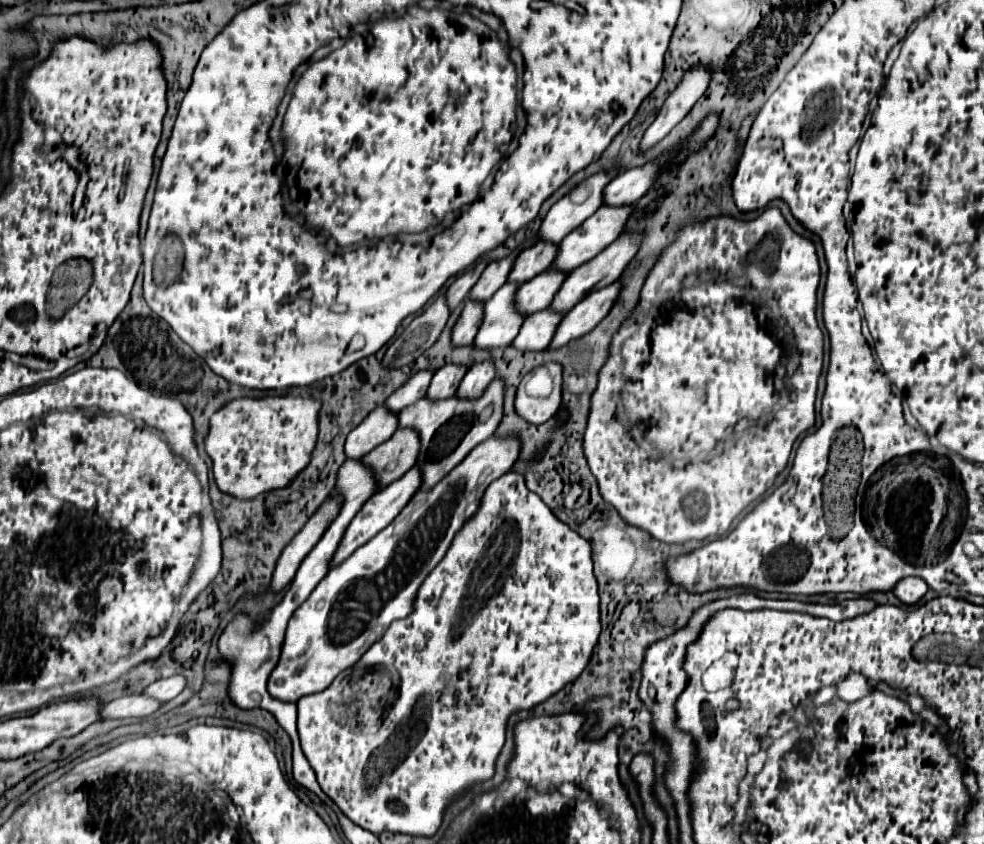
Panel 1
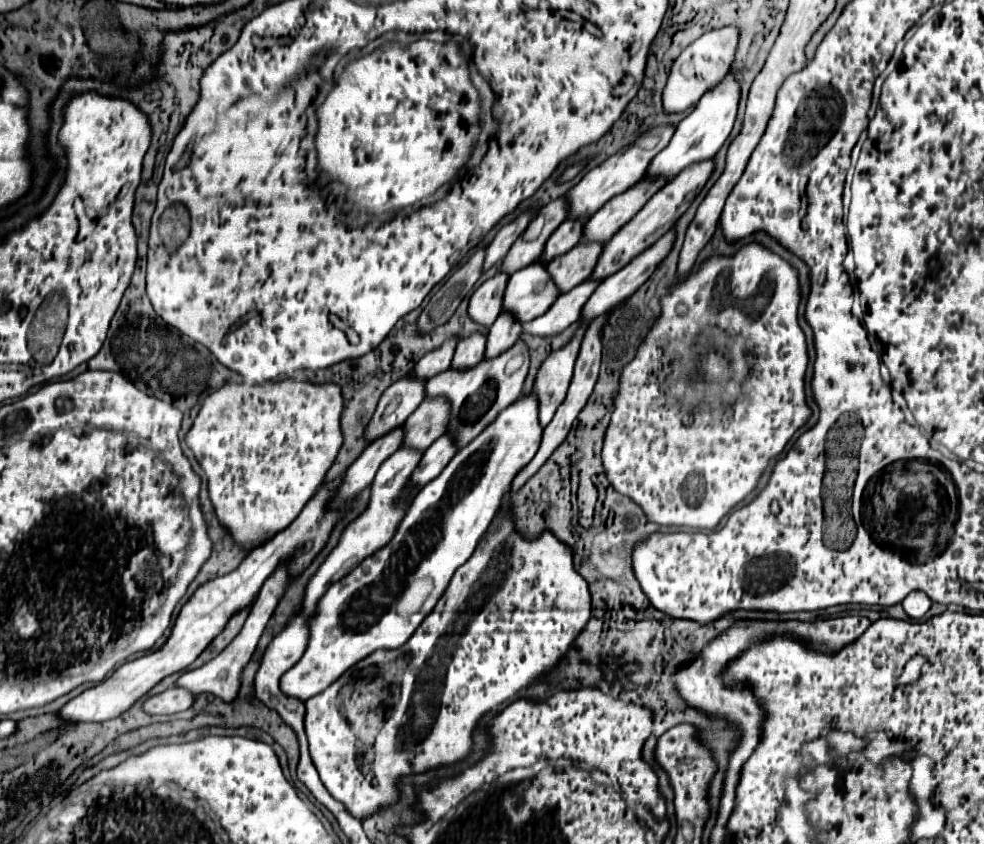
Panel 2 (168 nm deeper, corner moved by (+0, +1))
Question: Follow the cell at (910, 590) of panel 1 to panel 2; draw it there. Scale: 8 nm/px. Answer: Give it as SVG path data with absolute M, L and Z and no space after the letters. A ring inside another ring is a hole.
M913 591L913 595L907 595L903 601L903 609L913 621L921 619L929 611L929 607L931 607L931 599L921 591Z

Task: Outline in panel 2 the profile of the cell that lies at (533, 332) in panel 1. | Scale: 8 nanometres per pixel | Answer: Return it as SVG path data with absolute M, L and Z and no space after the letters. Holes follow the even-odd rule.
M589 279L589 281L579 283L571 291L563 293L547 313L525 323L523 331L529 335L557 335L557 333L561 333L571 323L579 321L583 305L593 295L593 291L597 289L599 283L601 281L597 281L597 279Z

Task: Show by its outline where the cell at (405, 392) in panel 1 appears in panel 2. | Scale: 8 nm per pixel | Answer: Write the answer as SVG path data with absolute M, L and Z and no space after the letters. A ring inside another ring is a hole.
M449 337L449 339L445 339L445 343L441 347L425 353L419 359L419 363L413 367L413 375L421 377L421 379L431 379L437 371L449 369L455 347L457 347L457 341L459 341L457 337Z

